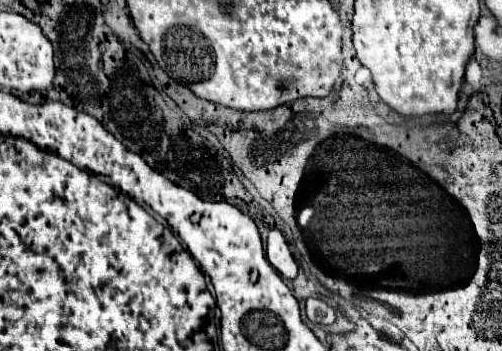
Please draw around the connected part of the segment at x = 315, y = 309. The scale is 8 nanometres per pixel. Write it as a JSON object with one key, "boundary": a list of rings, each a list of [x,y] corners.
{"boundary":[[[320,299],[306,301],[306,315],[312,323],[318,323],[318,325],[334,323],[334,307],[330,307],[328,303],[324,303]]]}

